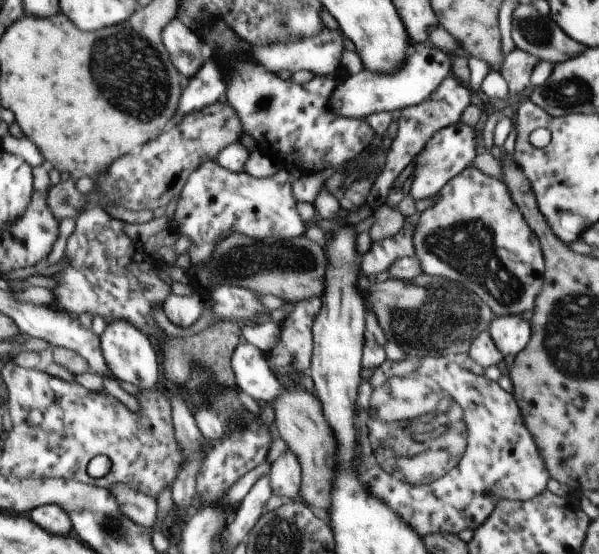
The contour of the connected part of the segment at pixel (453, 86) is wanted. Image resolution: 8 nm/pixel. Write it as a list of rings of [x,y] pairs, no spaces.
[[[451,74],[445,76],[439,83],[439,86],[419,104],[408,106],[401,110],[398,119],[397,132],[395,138],[392,139],[389,149],[386,152],[383,170],[379,172],[379,176],[375,178],[369,198],[367,202],[373,204],[375,200],[383,200],[389,188],[392,187],[393,181],[401,174],[401,170],[414,160],[414,156],[425,146],[425,143],[437,132],[446,126],[455,124],[459,121],[459,116],[467,105],[471,104],[471,90],[469,86],[464,85],[455,79]]]

